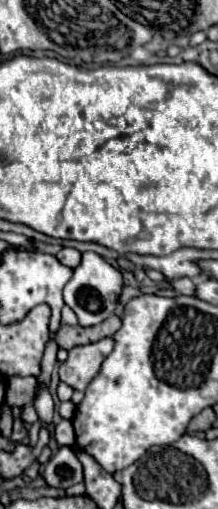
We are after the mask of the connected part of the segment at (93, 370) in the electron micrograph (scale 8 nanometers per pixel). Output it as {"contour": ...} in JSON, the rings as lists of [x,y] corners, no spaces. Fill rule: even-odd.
{"contour":[[[102,338],[94,344],[72,348],[68,352],[66,362],[60,364],[60,380],[72,386],[74,390],[84,390],[90,384],[90,380],[98,374],[100,364],[112,352],[112,348],[114,348],[112,338]]]}

